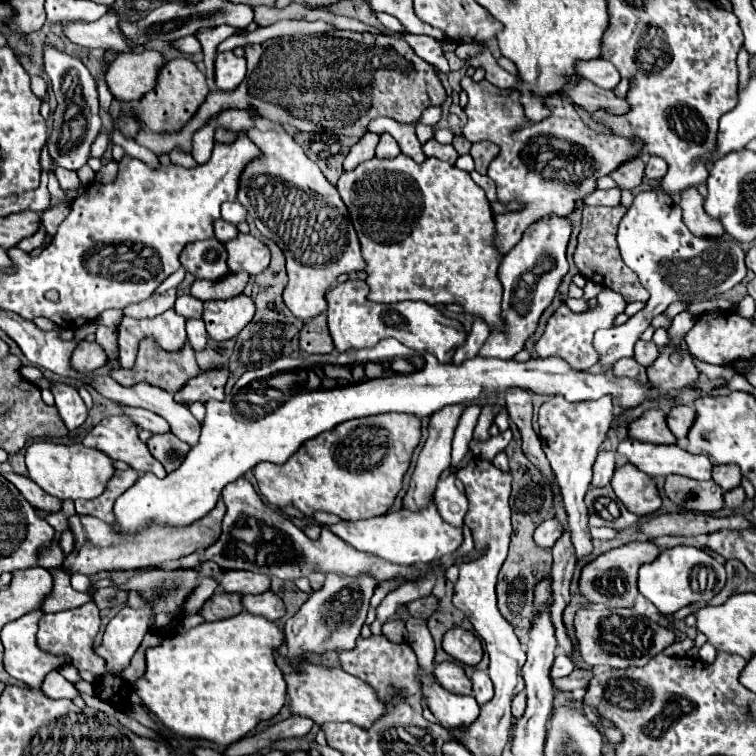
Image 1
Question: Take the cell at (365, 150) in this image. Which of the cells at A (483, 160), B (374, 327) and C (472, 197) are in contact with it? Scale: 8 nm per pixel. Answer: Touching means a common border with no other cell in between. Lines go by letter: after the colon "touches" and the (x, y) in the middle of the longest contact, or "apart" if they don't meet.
A: apart
B: apart
C: touches (359, 164)

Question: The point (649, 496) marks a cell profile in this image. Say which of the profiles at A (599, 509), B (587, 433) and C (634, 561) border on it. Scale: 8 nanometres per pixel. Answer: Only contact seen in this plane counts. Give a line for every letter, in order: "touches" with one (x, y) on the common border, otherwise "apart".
A: touches (623, 503)
B: apart
C: apart

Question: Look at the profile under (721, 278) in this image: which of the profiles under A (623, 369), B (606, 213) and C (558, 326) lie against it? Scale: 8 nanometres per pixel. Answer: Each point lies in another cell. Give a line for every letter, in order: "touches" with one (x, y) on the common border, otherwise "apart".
A: touches (620, 359)
B: touches (625, 262)
C: touches (592, 341)

